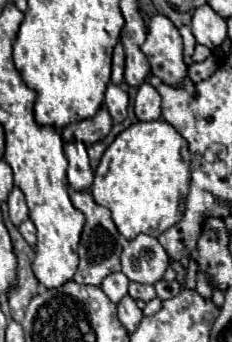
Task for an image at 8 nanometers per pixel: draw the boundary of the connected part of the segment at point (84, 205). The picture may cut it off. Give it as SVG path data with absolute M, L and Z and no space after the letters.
M72 191L70 199L72 199L72 205L76 209L80 209L86 217L80 247L78 247L80 263L78 263L78 271L74 275L74 281L80 283L80 285L100 285L100 281L108 273L120 271L120 251L122 251L122 245L118 241L120 233L118 233L112 217L110 217L110 211L106 207L98 205L88 191Z

